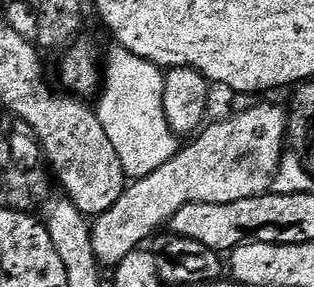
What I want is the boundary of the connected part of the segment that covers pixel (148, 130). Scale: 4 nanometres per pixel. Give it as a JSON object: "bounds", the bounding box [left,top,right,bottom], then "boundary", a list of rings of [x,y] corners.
{"bounds":[97,44,181,179],"boundary":[[[115,44],[112,47],[107,54],[107,79],[103,82],[103,95],[99,98],[97,116],[101,120],[101,128],[105,128],[105,136],[113,140],[113,148],[117,148],[117,156],[121,156],[121,164],[128,179],[144,178],[149,176],[149,172],[157,172],[161,164],[174,158],[181,149],[180,139],[173,133],[167,113],[163,111],[164,71],[141,56],[133,56],[133,52],[124,46]]]}

